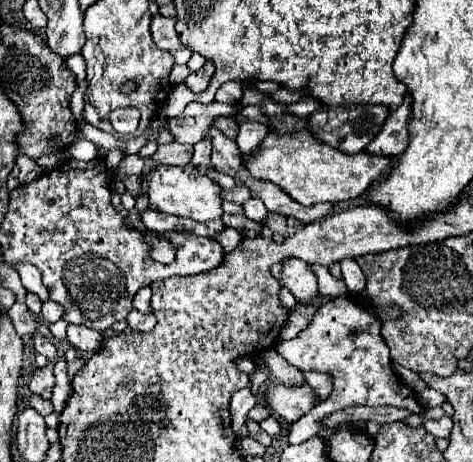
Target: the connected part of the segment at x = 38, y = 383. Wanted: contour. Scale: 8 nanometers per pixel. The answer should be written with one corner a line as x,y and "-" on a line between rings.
48,363
42,369
36,369
30,379
30,391
40,395
42,391
52,391
54,387
54,363

